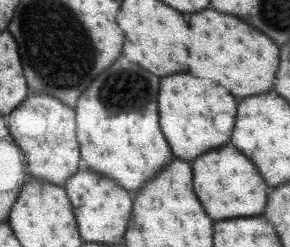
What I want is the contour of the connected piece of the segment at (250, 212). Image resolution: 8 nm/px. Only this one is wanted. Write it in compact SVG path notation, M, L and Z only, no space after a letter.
M224 144L222 148L213 148L202 153L192 162L192 176L194 176L194 194L212 220L228 220L228 218L258 216L266 206L266 184L262 182L258 170L246 156L234 146Z

